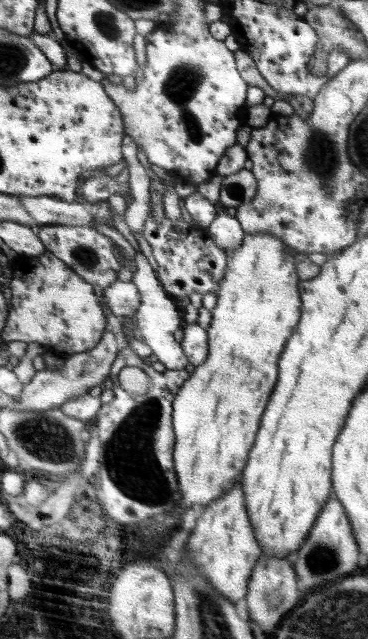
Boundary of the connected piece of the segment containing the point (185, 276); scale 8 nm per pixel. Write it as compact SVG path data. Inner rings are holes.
M148 217L145 221L142 235L151 246L151 254L157 262L156 275L161 286L172 298L189 296L193 292L204 295L217 293L219 280L223 278L227 254L223 248L214 243L207 229L195 226L192 222L163 219L161 223Z

